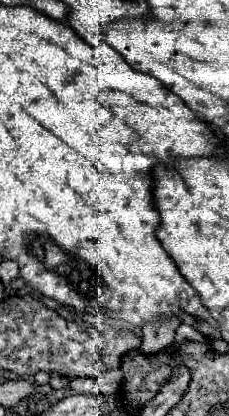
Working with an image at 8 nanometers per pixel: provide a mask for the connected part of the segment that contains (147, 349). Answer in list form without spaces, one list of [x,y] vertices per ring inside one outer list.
[[[163,320],[163,322],[149,324],[149,328],[143,328],[143,342],[139,352],[143,356],[153,356],[157,352],[167,350],[173,344],[173,334],[177,326],[179,326],[177,320],[171,320],[171,322]]]

